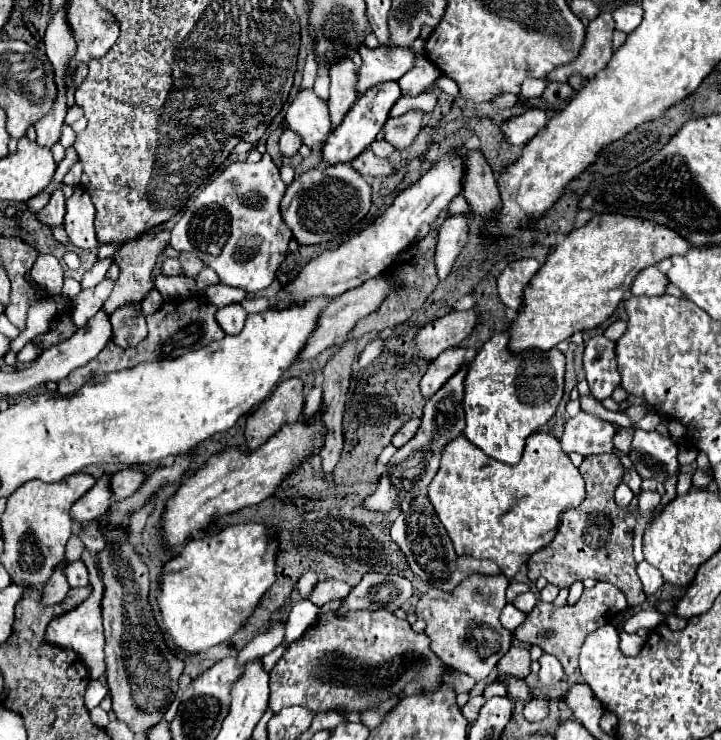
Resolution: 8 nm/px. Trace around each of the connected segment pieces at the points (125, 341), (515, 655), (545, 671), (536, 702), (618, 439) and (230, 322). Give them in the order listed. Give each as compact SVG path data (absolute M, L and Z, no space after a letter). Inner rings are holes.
M127 304L111 314L113 324L113 342L119 348L137 346L147 336L145 316L141 314L139 304Z
M511 646L511 650L497 662L497 680L501 682L501 676L529 676L531 672L531 658L529 658L529 650L527 648L517 648Z
M543 654L539 658L539 664L541 664L541 670L539 670L539 680L541 684L545 686L553 686L557 682L561 682L563 678L563 668L561 668L561 662L551 656L551 654Z
M547 696L533 698L529 704L525 704L523 712L525 712L525 718L527 718L529 722L539 722L539 720L543 720L543 718L549 714L549 698L547 698Z
M619 428L617 436L615 436L615 448L623 454L629 454L629 448L631 448L631 436L633 436L633 430L629 428Z
M231 304L231 306L219 308L215 312L215 320L225 334L237 334L245 326L245 310L241 304Z

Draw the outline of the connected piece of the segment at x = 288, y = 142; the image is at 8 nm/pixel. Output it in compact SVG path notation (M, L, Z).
M285 130L281 134L281 138L279 138L279 148L281 148L281 152L283 152L285 158L291 158L293 154L297 154L297 150L299 150L301 144L303 144L301 136L295 134L293 130Z

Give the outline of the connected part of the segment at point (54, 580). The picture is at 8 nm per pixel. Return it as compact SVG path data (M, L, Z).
M61 564L61 566L53 572L53 576L49 578L49 582L41 588L41 592L43 592L43 604L45 604L45 606L59 604L59 602L65 598L65 594L69 592L69 582L65 580L63 568L65 568L65 564Z

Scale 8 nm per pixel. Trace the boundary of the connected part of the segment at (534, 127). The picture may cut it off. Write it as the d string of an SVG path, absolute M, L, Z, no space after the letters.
M541 108L525 110L519 116L513 116L501 124L501 134L507 144L523 146L527 144L541 128L547 124L547 112Z

